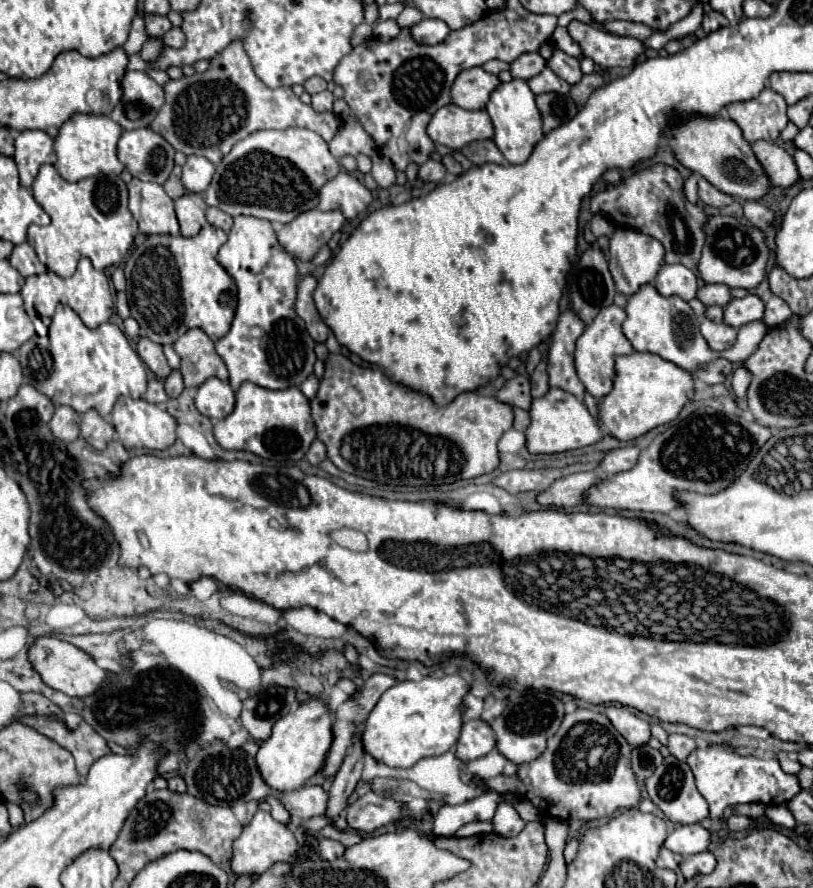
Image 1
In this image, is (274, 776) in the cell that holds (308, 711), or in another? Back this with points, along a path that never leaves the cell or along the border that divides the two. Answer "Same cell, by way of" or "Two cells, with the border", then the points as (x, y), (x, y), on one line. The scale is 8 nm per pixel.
Same cell, by way of (289, 743)

